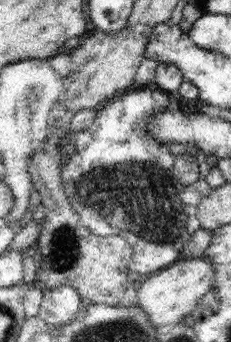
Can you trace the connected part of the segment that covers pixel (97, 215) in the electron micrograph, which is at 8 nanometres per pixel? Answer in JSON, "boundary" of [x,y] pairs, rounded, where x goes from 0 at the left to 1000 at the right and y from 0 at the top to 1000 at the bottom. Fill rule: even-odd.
{"boundary":[[[675,251],[571,263],[519,272],[481,295],[459,295],[424,319],[411,348],[377,377],[290,389],[281,406],[247,421],[255,421],[255,447],[294,418],[329,433],[325,450],[299,453],[294,465],[264,474],[260,518],[299,594],[346,629],[359,658],[437,696],[524,690],[545,699],[571,722],[558,789],[602,798],[619,816],[766,766],[810,702],[844,675],[870,670],[848,605],[874,576],[918,561],[918,547],[892,529],[913,488],[887,465],[887,447],[840,424],[697,418],[641,395],[641,383],[623,377],[623,354],[645,339],[732,325],[740,289],[723,272]],[[792,447],[818,447],[866,465],[866,518],[835,538],[792,541],[749,518],[753,471]]]}

